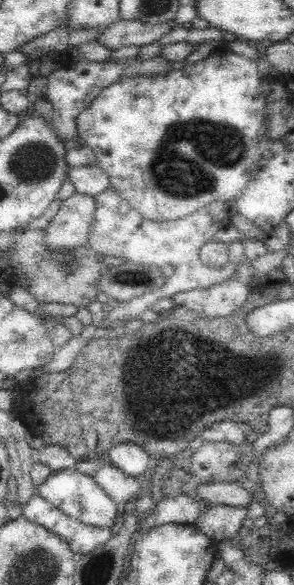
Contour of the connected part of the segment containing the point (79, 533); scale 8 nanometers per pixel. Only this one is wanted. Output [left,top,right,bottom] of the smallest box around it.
[22,495,112,554]

